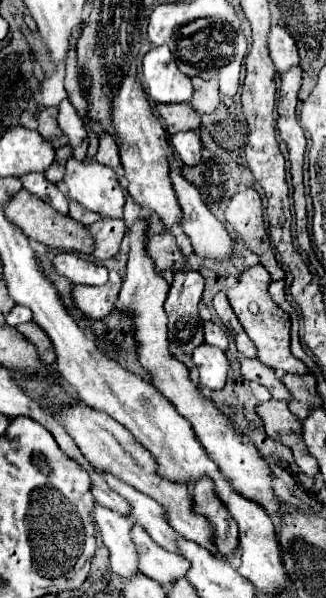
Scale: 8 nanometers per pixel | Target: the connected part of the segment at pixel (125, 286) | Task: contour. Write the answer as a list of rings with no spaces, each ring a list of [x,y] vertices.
[[[138,217],[134,225],[128,231],[130,239],[130,255],[128,255],[128,267],[126,267],[126,277],[122,281],[122,289],[116,301],[116,309],[124,313],[132,313],[134,317],[134,341],[136,341],[136,355],[140,365],[148,373],[148,381],[192,423],[192,429],[196,431],[196,439],[200,439],[200,445],[208,455],[212,455],[212,461],[220,465],[220,471],[224,471],[224,477],[240,491],[240,495],[246,495],[246,499],[252,499],[254,503],[260,503],[264,511],[272,517],[280,517],[282,503],[274,493],[272,485],[272,469],[268,461],[258,453],[254,445],[244,443],[242,435],[234,429],[232,421],[228,415],[224,415],[210,399],[206,399],[200,389],[192,383],[188,367],[184,363],[176,361],[176,357],[170,353],[168,345],[168,315],[164,311],[164,301],[170,289],[168,279],[152,267],[152,259],[148,259],[148,253],[144,251],[144,217]]]

